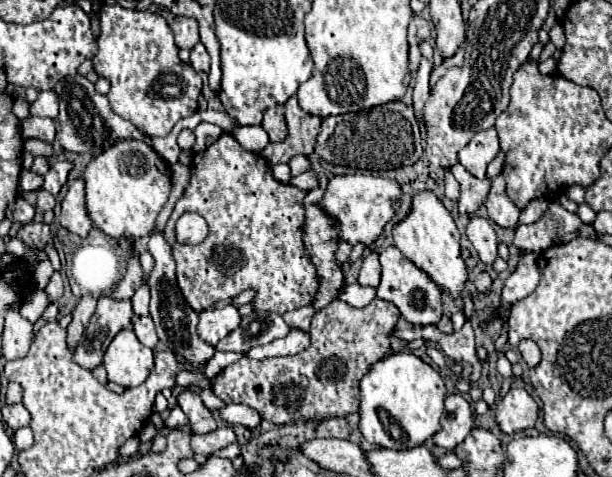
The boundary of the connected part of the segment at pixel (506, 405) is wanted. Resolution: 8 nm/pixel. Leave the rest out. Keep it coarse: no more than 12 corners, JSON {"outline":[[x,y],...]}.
{"outline":[[525,389],[497,403],[503,433],[535,427],[539,405]]}

